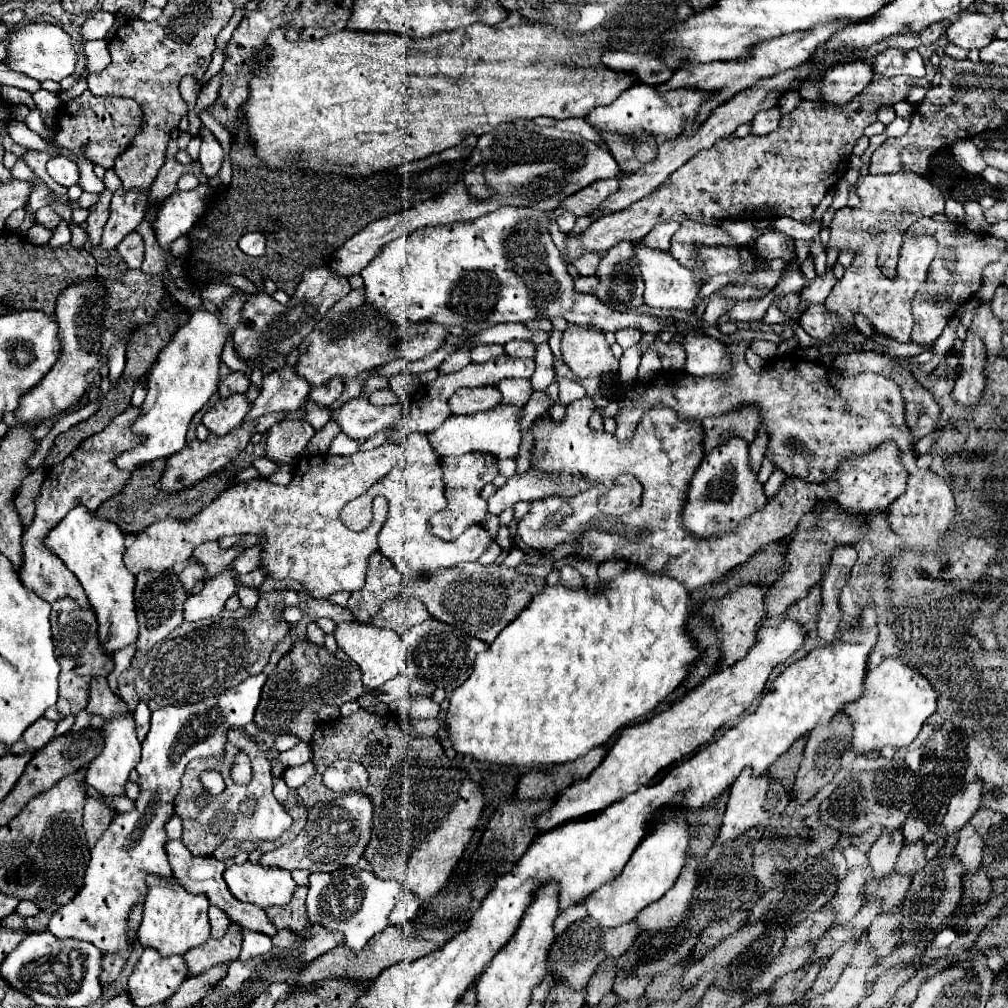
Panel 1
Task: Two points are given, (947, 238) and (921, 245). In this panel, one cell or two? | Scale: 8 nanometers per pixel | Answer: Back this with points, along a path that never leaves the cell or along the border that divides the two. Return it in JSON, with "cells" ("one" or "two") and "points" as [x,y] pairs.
{"cells":"two","points":[[906,235],[931,235],[938,242],[938,250],[936,251],[934,261],[932,261],[928,269],[926,282],[918,289],[912,303],[914,325]]}

